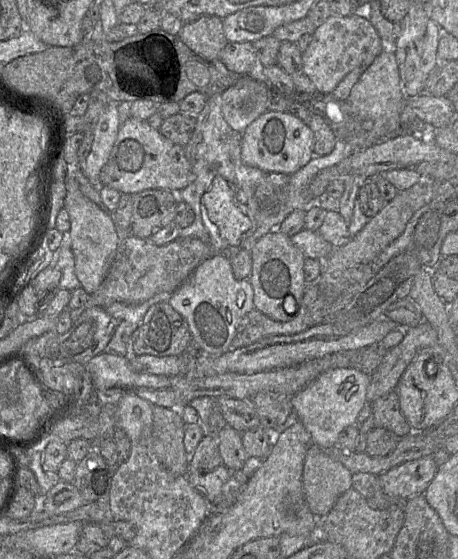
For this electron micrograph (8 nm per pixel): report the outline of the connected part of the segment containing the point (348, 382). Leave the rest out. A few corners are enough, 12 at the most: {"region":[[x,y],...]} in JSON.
{"region":[[330,369],[290,397],[321,450],[367,404],[370,375]]}

